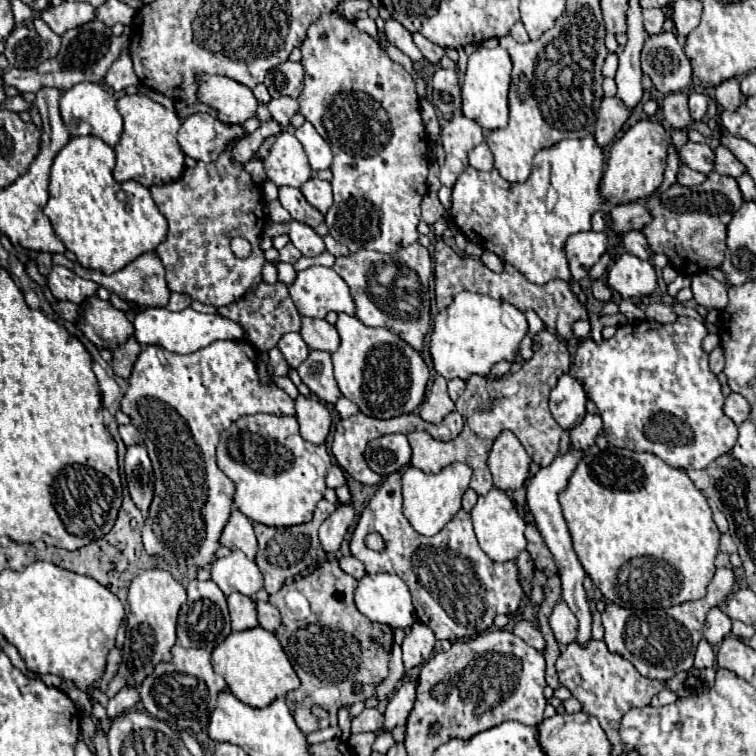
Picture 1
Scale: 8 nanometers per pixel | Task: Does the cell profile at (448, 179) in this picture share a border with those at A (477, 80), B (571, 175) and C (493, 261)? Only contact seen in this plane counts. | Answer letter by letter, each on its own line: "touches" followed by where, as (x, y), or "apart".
A: touches (473, 120)
B: touches (458, 176)
C: apart

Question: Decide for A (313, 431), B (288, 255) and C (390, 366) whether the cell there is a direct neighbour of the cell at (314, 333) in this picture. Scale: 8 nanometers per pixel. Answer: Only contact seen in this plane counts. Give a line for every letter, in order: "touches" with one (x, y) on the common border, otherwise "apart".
A: apart
B: apart
C: touches (339, 338)

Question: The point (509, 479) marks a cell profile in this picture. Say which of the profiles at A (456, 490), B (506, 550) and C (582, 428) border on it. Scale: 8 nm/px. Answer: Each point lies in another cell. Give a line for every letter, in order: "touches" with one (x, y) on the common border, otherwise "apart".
A: apart
B: touches (499, 488)
C: apart

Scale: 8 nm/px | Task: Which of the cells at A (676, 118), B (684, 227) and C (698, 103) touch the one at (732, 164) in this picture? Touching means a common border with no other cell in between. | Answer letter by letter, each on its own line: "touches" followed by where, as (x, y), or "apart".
A: apart
B: touches (725, 174)
C: apart

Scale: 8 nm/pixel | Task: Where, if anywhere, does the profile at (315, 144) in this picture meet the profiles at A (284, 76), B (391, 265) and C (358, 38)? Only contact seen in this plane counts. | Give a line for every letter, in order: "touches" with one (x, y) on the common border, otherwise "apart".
A: apart
B: apart
C: touches (324, 139)

